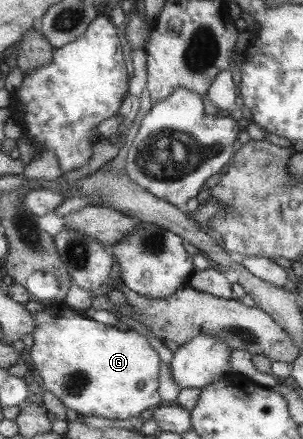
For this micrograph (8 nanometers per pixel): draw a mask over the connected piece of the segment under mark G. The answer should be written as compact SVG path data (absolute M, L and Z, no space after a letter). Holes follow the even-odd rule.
M56 301L47 303L43 310L33 312L32 315L35 330L32 332L33 345L26 355L27 366L38 378L43 391L55 395L67 410L73 410L81 416L127 419L139 416L143 409L157 406L159 395L155 389L159 385L159 357L142 335L131 329L121 331L114 326L95 322L83 312L75 313L64 303ZM139 383L143 383L141 389L137 387Z

